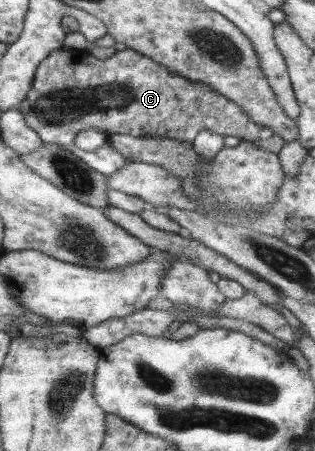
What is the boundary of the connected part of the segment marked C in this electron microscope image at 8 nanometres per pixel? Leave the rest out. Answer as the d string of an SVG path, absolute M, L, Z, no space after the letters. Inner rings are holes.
M63 48L51 51L38 64L33 86L17 108L21 111L25 124L29 125L43 142L56 143L64 147L75 143L79 131L90 128L104 133L127 133L134 137L161 135L188 143L191 143L203 129L224 137L234 136L252 142L270 139L274 135L272 129L252 121L239 105L220 95L215 89L207 87L201 81L192 81L176 75L159 62L130 48L117 51L106 60L95 58L87 50Z

